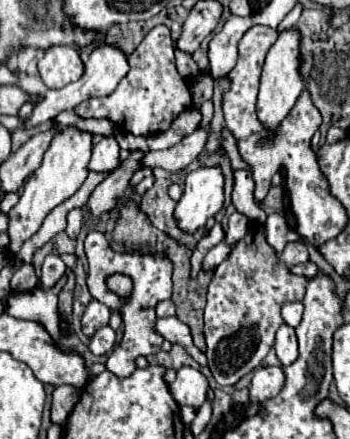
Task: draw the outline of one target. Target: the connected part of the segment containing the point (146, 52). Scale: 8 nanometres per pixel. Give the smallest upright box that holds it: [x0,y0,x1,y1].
[74,25,194,135]

